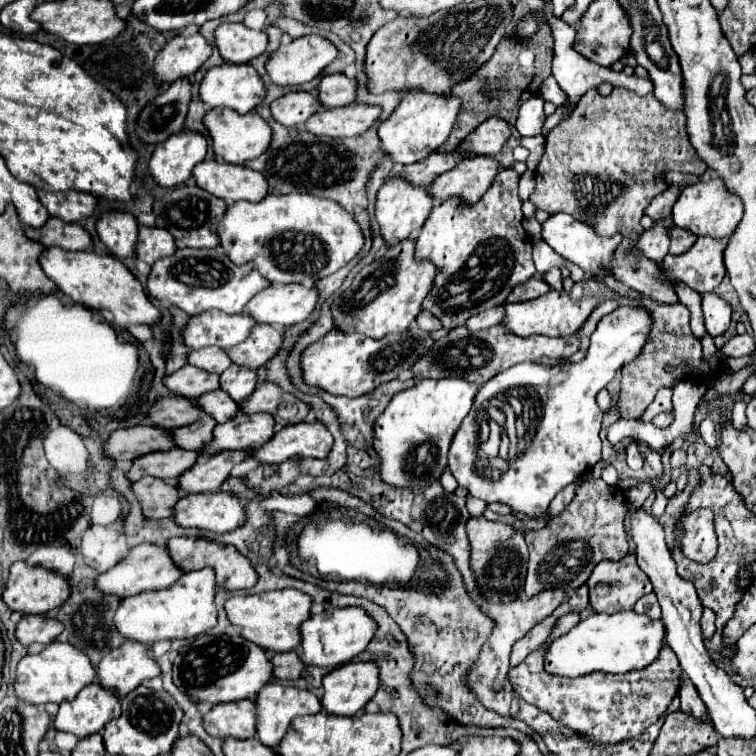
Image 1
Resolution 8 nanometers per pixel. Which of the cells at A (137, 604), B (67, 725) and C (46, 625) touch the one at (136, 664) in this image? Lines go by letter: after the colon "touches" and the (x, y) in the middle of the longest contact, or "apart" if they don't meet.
A: touches (137, 642)
B: touches (107, 689)
C: apart

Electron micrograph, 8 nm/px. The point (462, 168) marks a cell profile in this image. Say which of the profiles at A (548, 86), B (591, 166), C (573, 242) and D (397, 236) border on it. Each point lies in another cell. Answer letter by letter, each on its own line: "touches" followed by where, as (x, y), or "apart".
A: apart
B: apart
C: apart
D: touches (429, 195)

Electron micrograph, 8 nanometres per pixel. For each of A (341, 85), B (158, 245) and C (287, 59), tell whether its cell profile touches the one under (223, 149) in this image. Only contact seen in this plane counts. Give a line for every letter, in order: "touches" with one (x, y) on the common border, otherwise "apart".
A: apart
B: apart
C: apart

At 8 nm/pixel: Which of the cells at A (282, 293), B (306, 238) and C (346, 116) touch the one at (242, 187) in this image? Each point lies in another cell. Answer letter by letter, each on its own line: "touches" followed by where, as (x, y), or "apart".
A: apart
B: touches (249, 201)
C: apart

